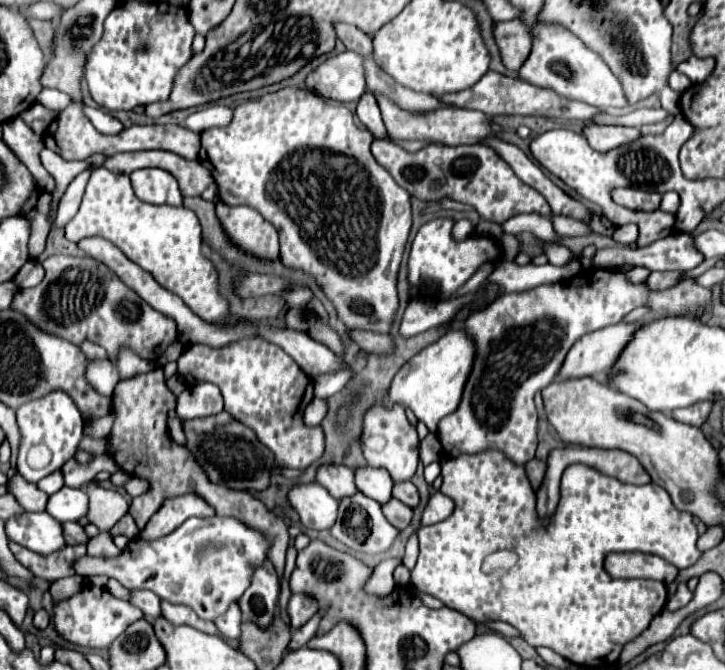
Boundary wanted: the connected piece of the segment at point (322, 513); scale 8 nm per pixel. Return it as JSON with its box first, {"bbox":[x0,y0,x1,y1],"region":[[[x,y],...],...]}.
{"bbox":[287,482,337,530],"region":[[[317,482],[295,484],[287,494],[305,528],[329,530],[337,516],[337,500]]]}

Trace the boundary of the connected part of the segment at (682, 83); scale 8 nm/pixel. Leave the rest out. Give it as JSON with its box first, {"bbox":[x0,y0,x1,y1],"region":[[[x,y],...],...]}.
{"bbox":[669,70,691,94],"region":[[[673,70],[673,72],[669,74],[669,86],[671,86],[675,92],[682,94],[684,93],[683,90],[686,91],[691,86],[691,80],[687,80],[687,76],[683,76],[683,74],[679,74],[677,70]]]}

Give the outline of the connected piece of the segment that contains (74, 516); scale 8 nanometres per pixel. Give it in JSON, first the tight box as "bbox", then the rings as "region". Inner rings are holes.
{"bbox":[47,486,87,522],"region":[[[63,486],[59,492],[49,496],[47,512],[57,522],[77,522],[87,514],[87,494],[81,488]]]}

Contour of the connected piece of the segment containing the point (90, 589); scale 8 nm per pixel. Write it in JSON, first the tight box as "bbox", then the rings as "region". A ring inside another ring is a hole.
{"bbox":[53,584,143,650],"region":[[[85,584],[85,594],[75,594],[67,600],[55,602],[53,608],[53,626],[57,634],[75,646],[91,650],[109,648],[111,642],[139,618],[143,618],[143,612],[139,612],[139,608],[115,598],[113,594],[109,594],[107,588],[99,588],[93,584]]]}

